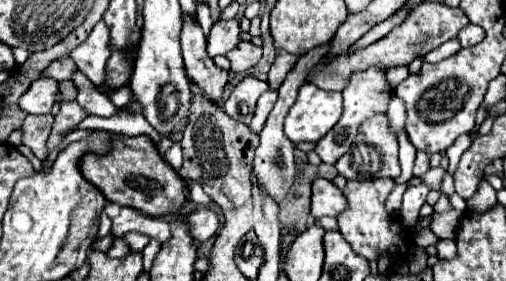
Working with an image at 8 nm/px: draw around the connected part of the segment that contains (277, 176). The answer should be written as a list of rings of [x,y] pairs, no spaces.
[[[321,45],[321,47],[311,49],[309,53],[305,53],[305,55],[299,57],[299,61],[291,69],[291,73],[281,83],[281,87],[279,87],[279,99],[277,99],[273,111],[269,113],[269,117],[265,121],[265,127],[259,133],[259,147],[255,151],[255,161],[253,161],[255,173],[257,173],[257,183],[261,185],[261,191],[267,197],[271,197],[273,201],[277,201],[277,203],[281,203],[285,199],[285,195],[289,193],[289,189],[293,185],[293,177],[295,177],[293,143],[283,133],[283,121],[285,121],[285,115],[287,115],[287,111],[291,109],[291,105],[293,105],[293,101],[297,97],[299,87],[305,83],[305,75],[309,75],[309,69],[313,69],[313,65],[317,65],[321,61],[321,57],[327,53],[327,49],[329,49],[329,45]]]

